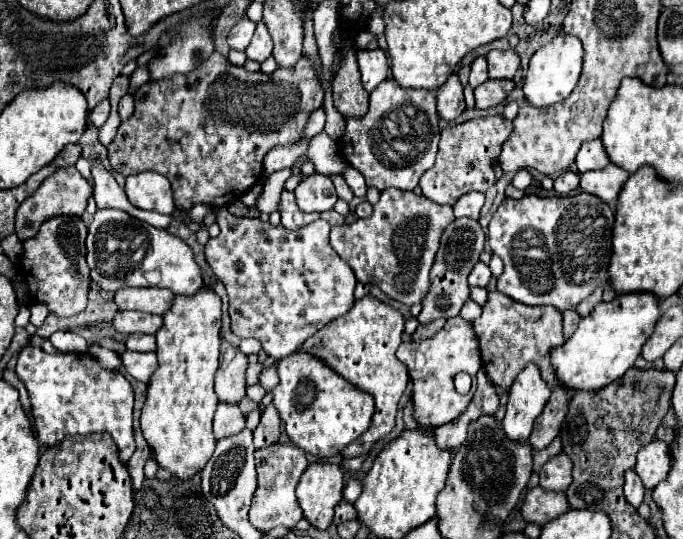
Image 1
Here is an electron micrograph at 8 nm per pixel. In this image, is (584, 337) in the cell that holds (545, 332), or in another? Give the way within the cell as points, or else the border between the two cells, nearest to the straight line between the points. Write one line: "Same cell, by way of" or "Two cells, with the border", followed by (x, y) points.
Two cells, with the border (557, 384), (557, 377), (555, 372), (553, 372), (549, 354), (554, 347), (563, 345), (567, 340)

